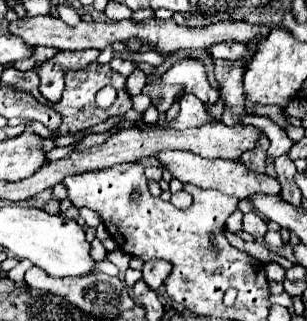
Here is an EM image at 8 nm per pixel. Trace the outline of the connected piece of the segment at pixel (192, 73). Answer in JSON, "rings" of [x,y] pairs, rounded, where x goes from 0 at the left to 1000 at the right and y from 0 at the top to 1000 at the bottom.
{"rings":[[[590,187],[524,249],[466,274],[466,293],[479,293],[498,324],[511,324],[524,355],[557,336],[583,287],[635,293],[668,330],[713,318],[713,280],[687,274],[655,187]]]}

